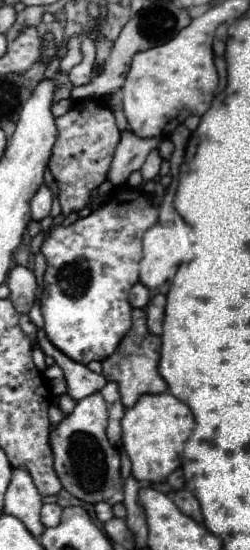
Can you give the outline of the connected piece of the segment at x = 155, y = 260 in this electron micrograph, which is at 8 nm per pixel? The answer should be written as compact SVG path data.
M173 190L165 194L163 204L159 206L159 220L155 226L151 226L145 236L143 236L143 258L141 258L141 278L139 282L145 284L147 288L157 288L171 280L185 260L189 260L193 248L191 240L191 226L181 220L177 210L173 208Z

